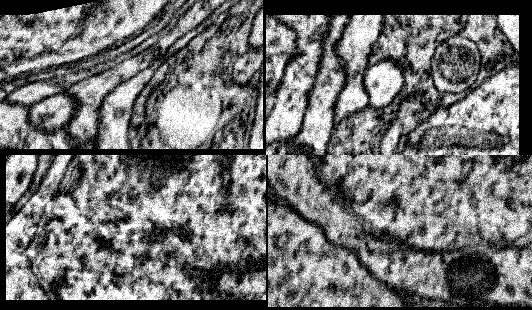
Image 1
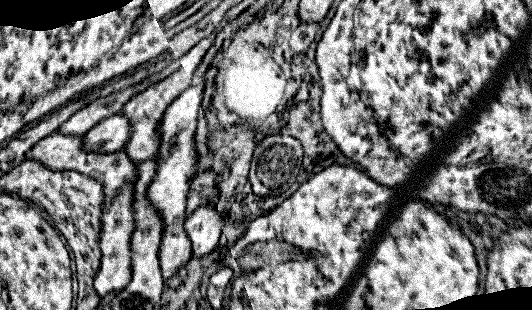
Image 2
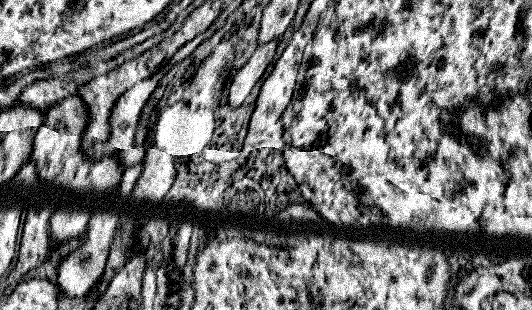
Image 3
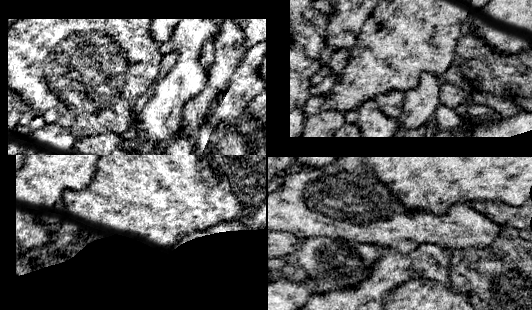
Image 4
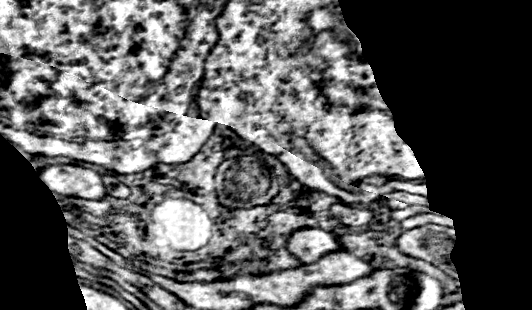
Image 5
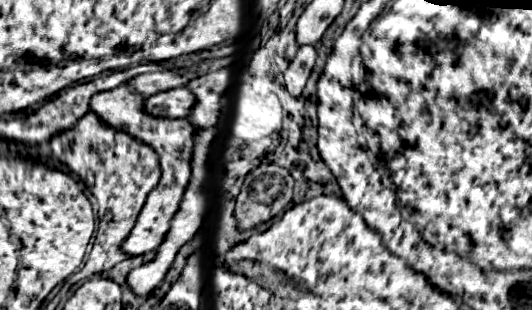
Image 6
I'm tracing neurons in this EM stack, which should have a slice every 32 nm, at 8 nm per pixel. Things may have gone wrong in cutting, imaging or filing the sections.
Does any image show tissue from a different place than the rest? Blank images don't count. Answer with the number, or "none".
4

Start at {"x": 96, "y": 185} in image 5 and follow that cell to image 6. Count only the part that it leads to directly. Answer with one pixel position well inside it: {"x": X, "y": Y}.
{"x": 314, "y": 22}

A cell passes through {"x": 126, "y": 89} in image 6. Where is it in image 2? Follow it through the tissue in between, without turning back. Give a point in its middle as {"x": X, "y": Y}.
{"x": 64, "y": 153}

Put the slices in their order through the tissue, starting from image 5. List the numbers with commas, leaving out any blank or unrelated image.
5, 2, 1, 3, 6

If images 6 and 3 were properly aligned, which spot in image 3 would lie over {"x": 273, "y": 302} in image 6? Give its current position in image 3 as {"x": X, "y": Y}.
{"x": 275, "y": 257}

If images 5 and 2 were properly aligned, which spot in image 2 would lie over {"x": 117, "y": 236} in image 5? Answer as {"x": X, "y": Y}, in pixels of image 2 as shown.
{"x": 254, "y": 19}

